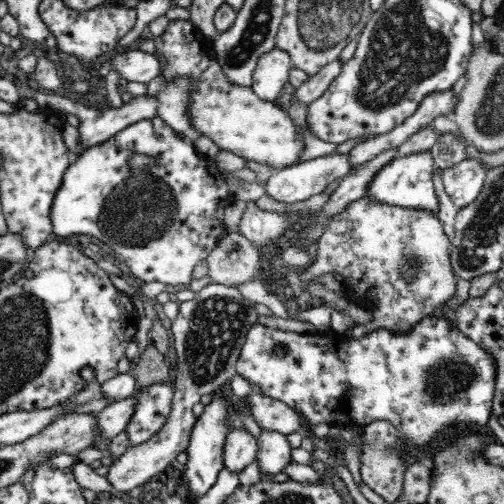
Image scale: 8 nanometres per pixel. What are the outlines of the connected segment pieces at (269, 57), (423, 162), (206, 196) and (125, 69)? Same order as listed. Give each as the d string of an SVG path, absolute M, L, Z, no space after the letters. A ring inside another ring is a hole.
M274 48L258 59L250 87L258 98L276 102L288 82L290 70L292 63L288 53Z
M430 150L410 156L398 156L374 174L363 198L369 198L371 202L382 203L385 206L400 206L408 210L422 210L438 215L439 199L432 185L432 166L435 164Z
M160 117L138 120L138 122L128 125L124 130L112 135L112 138L105 140L102 144L93 146L80 156L72 158L66 172L64 172L62 182L60 182L58 190L56 190L50 214L52 233L58 237L58 240L67 242L78 235L88 235L112 247L115 253L118 254L117 261L120 264L125 264L130 273L140 279L140 281L144 281L144 283L160 282L161 284L170 284L177 287L190 284L193 280L192 274L196 264L205 260L210 255L210 252L220 244L222 238L229 234L225 224L225 209L234 201L234 194L224 181L224 174L218 168L212 166L209 159L196 152L193 142L181 140L172 129ZM134 153L157 156L159 165L152 168L134 169L128 165L128 156Z
M139 49L116 53L107 62L110 70L116 71L120 78L128 82L142 82L147 85L160 75L160 61L154 55Z

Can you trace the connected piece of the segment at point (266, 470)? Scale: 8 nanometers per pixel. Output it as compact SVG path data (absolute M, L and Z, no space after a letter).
M262 430L257 439L257 461L262 482L273 482L272 479L277 474L282 474L283 470L293 461L292 448L286 441L286 436L280 432L272 430Z

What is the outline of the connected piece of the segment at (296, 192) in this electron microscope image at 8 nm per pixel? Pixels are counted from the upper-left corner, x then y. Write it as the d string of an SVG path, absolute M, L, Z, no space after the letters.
M348 154L323 155L308 161L275 170L264 183L265 194L277 203L300 203L322 193L322 190L334 182L338 176L344 176L352 166L348 163Z

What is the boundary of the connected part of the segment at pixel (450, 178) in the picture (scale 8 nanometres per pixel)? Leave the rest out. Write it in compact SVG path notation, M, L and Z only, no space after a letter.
M463 159L441 172L445 191L457 210L475 202L482 192L487 168L475 159Z

